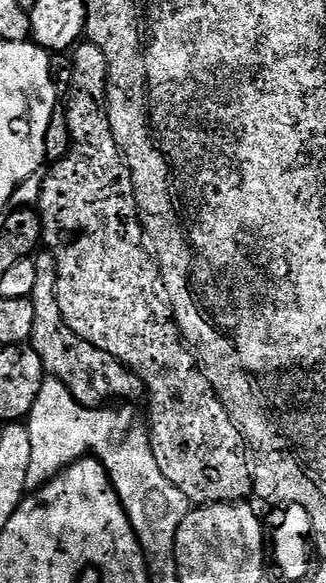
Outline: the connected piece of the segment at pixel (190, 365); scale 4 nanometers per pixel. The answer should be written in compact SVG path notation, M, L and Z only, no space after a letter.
M83 39L75 46L70 57L71 86L67 89L65 108L71 149L52 164L55 166L51 170L46 170L48 173L42 178L37 204L37 212L43 219L42 244L54 252L59 272L57 303L61 307L61 315L68 327L81 335L81 339L113 355L143 381L146 396L151 396L149 428L153 456L165 479L169 479L169 483L173 483L173 487L177 487L177 491L181 491L181 495L185 495L195 507L246 502L255 487L249 442L243 436L242 428L235 424L223 406L222 399L216 395L196 354L181 340L175 314L161 292L161 270L152 258L151 261L147 258L143 250L145 230L135 202L131 170L113 139L107 118L105 51L101 51L101 47L97 47L90 39Z

